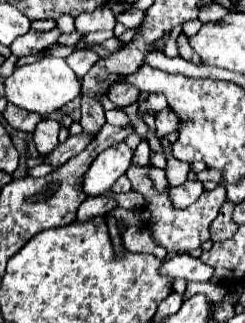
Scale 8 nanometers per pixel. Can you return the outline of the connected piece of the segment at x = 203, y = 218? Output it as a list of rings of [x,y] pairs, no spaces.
[[[130,165],[126,175],[132,181],[132,189],[142,193],[148,199],[148,209],[152,213],[152,217],[148,221],[148,227],[150,227],[154,239],[160,245],[164,245],[168,251],[174,251],[174,253],[186,253],[190,249],[198,249],[206,239],[210,239],[208,227],[216,219],[216,215],[218,215],[218,211],[220,211],[220,207],[222,207],[222,203],[226,199],[226,189],[222,185],[218,185],[214,191],[204,191],[194,205],[190,205],[186,209],[174,209],[170,205],[170,199],[168,199],[168,189],[164,193],[154,191],[152,181],[148,179],[148,171],[150,171],[148,165],[146,167]]]

